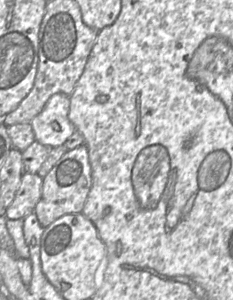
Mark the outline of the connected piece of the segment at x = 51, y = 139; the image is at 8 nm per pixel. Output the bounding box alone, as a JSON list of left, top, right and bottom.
[30,95,75,148]

